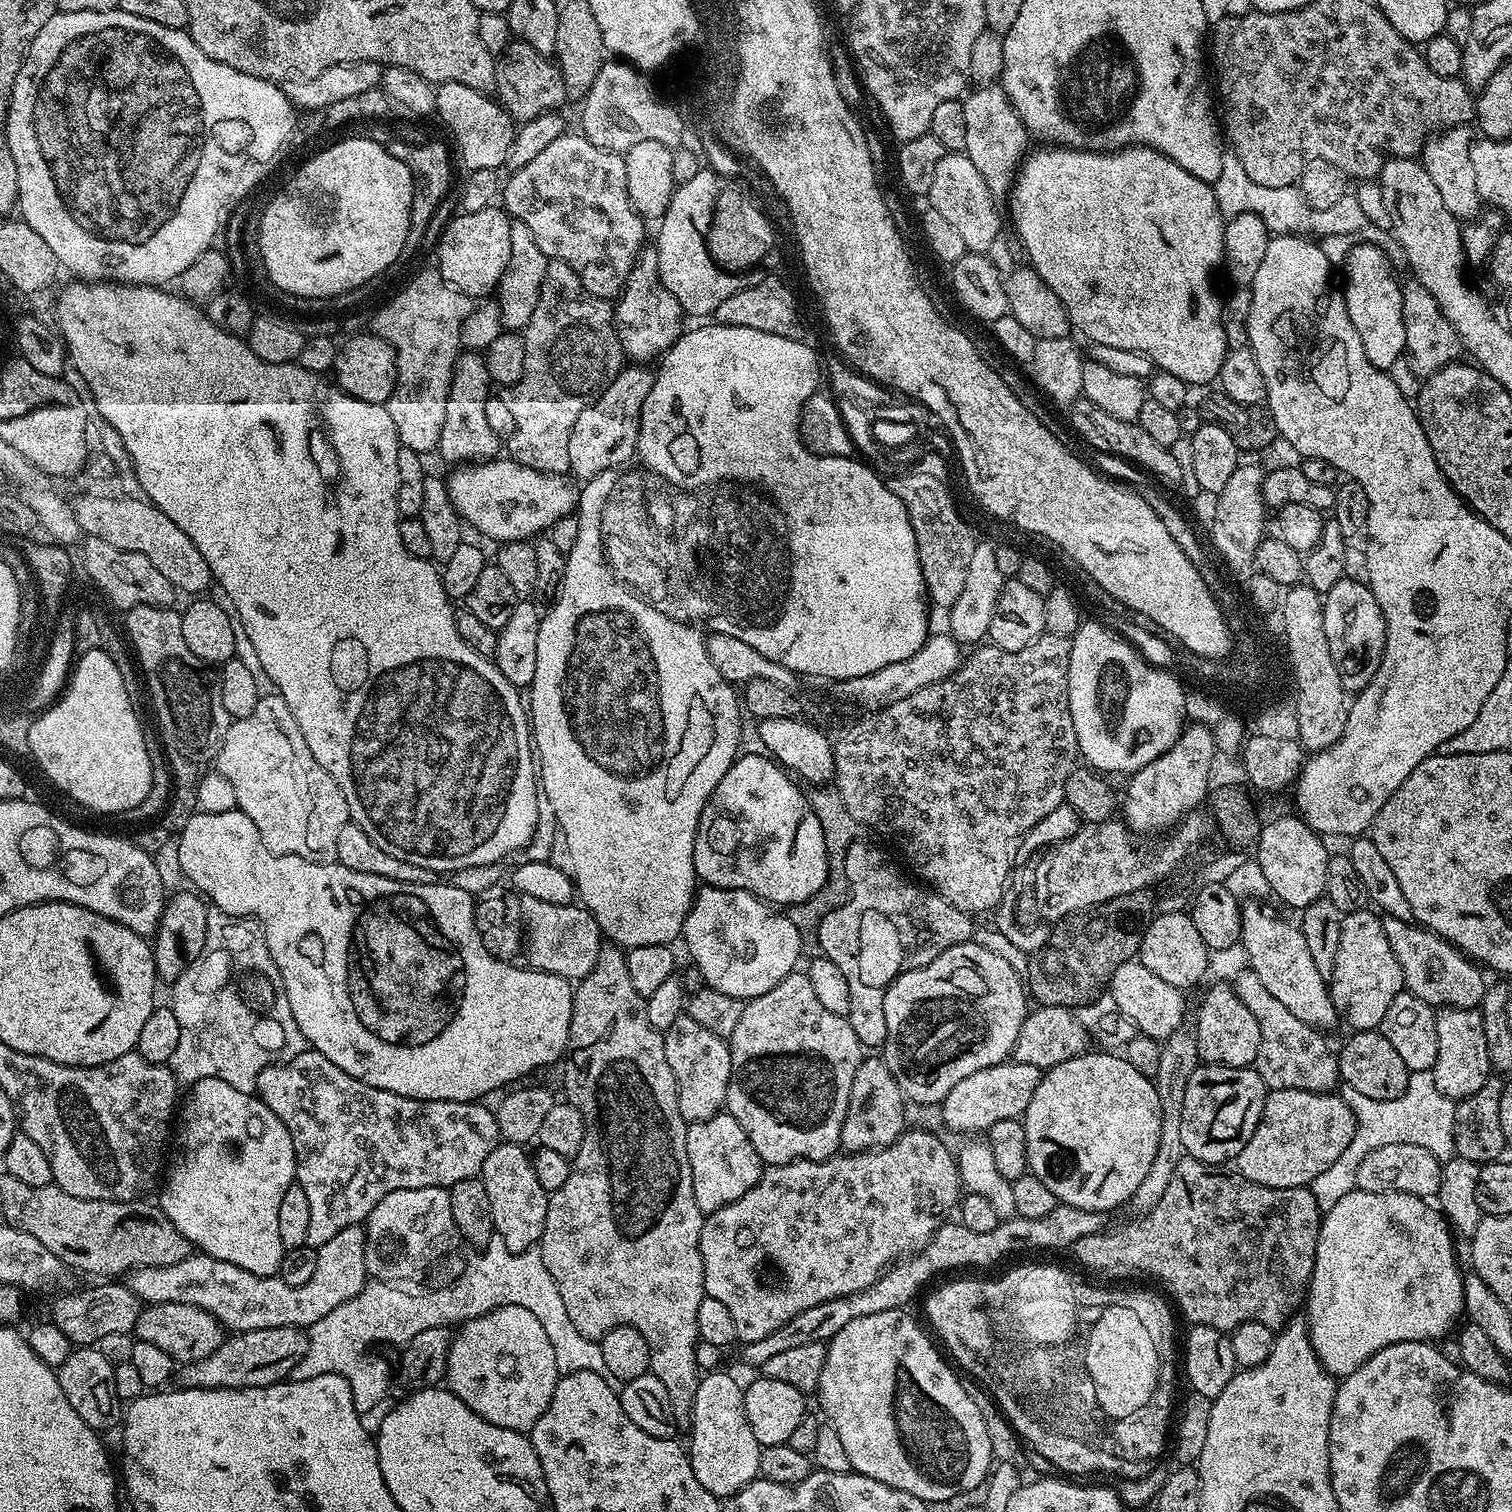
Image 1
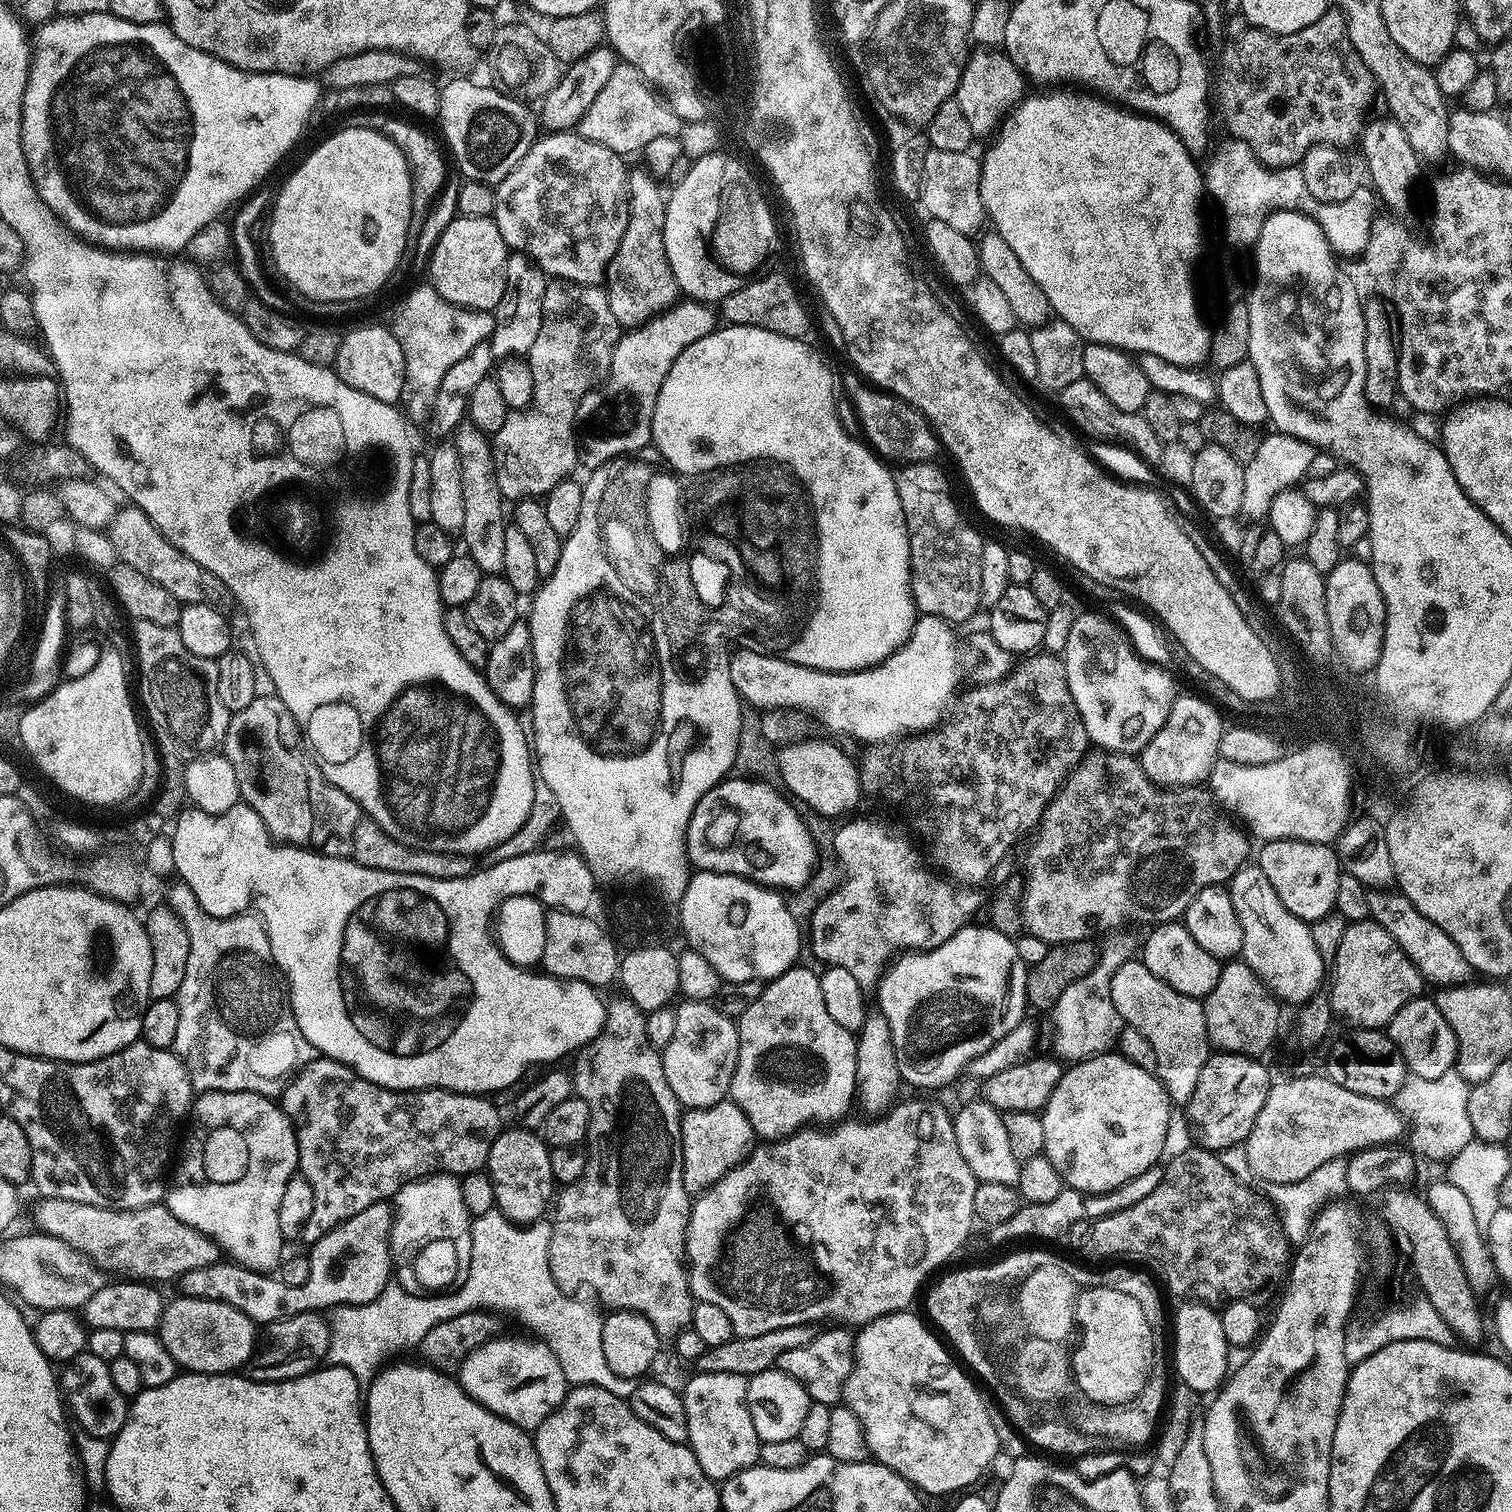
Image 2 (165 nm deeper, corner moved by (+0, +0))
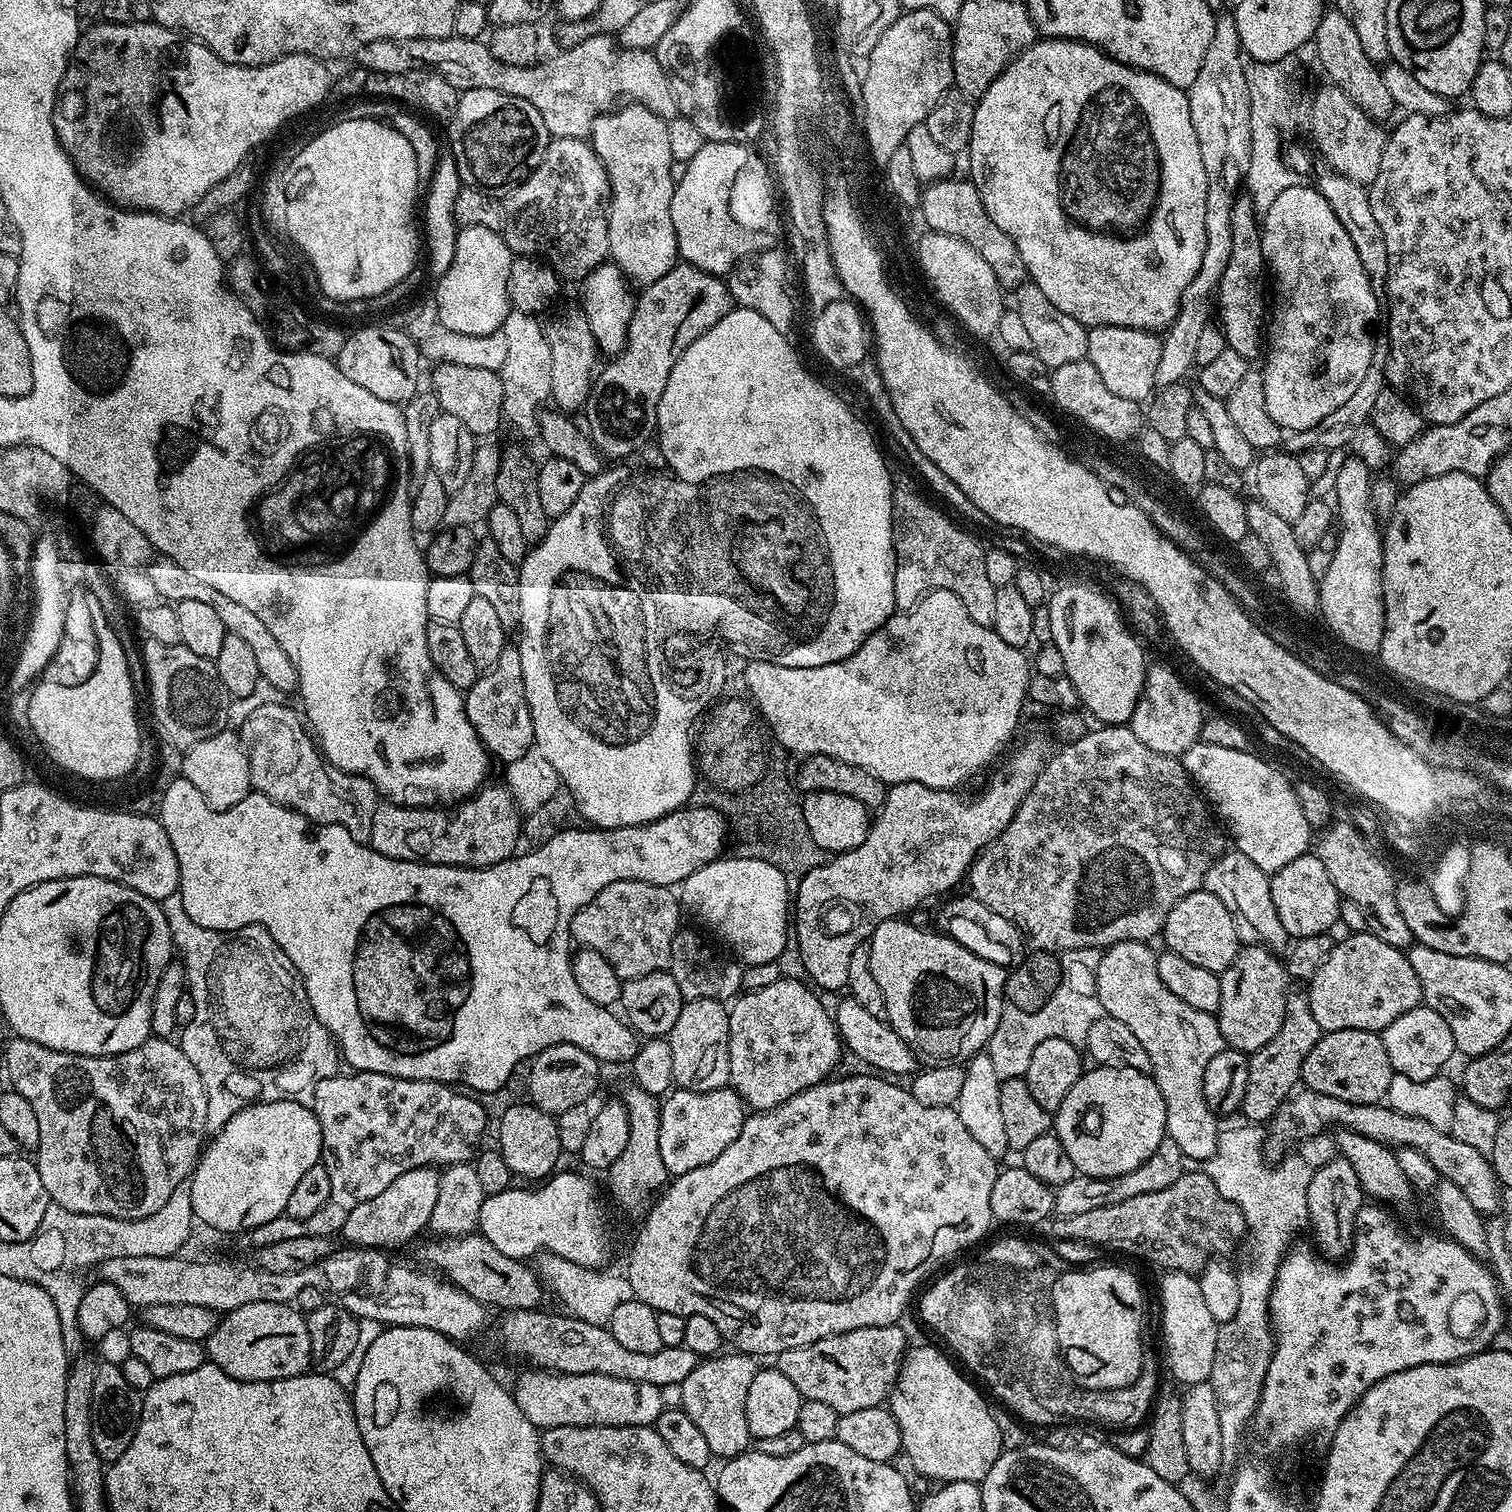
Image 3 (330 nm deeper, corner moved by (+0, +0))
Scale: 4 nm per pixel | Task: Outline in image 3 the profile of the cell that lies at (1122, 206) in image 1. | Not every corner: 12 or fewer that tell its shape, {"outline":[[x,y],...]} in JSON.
{"outline":[[1040,38],[966,159],[1028,280],[1167,329],[1206,254],[1185,89]]}

